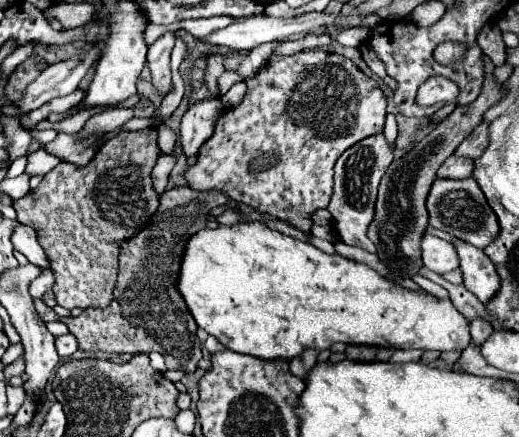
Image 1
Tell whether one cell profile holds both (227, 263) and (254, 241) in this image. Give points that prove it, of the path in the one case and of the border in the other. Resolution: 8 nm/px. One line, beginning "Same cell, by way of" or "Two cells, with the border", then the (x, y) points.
Same cell, by way of (237, 249)

